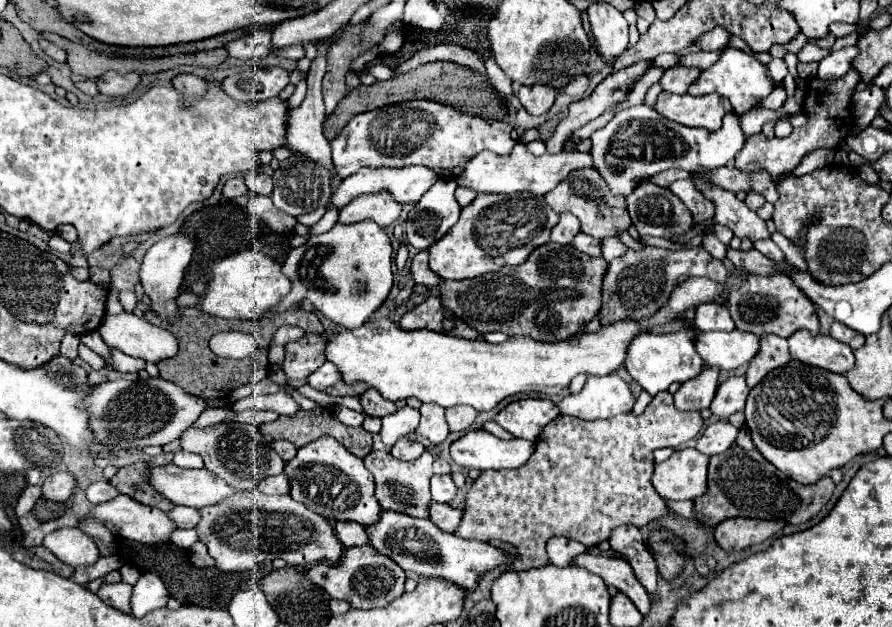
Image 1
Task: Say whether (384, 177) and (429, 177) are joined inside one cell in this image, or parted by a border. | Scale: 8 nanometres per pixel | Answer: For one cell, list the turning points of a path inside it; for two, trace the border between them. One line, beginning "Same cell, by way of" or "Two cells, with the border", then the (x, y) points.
Same cell, by way of (407, 178)

